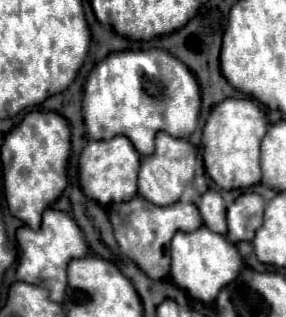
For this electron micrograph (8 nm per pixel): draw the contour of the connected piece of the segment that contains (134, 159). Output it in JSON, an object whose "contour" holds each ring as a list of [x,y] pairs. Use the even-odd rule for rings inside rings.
{"contour":[[[117,135],[109,141],[89,139],[79,157],[79,183],[81,183],[83,193],[89,199],[101,203],[103,207],[117,203],[117,201],[133,199],[137,195],[139,161],[141,161],[139,153],[133,149],[133,145],[127,137]]]}

